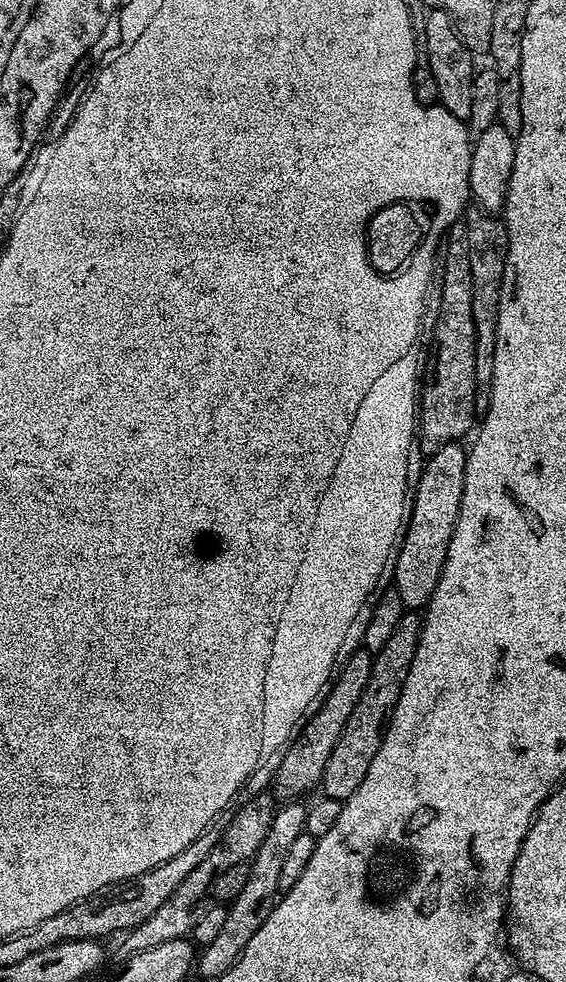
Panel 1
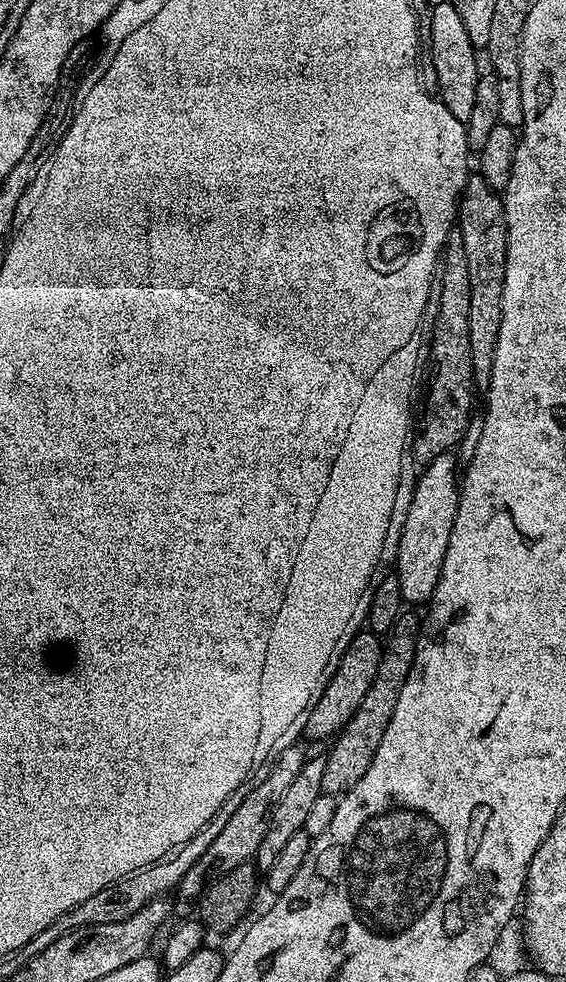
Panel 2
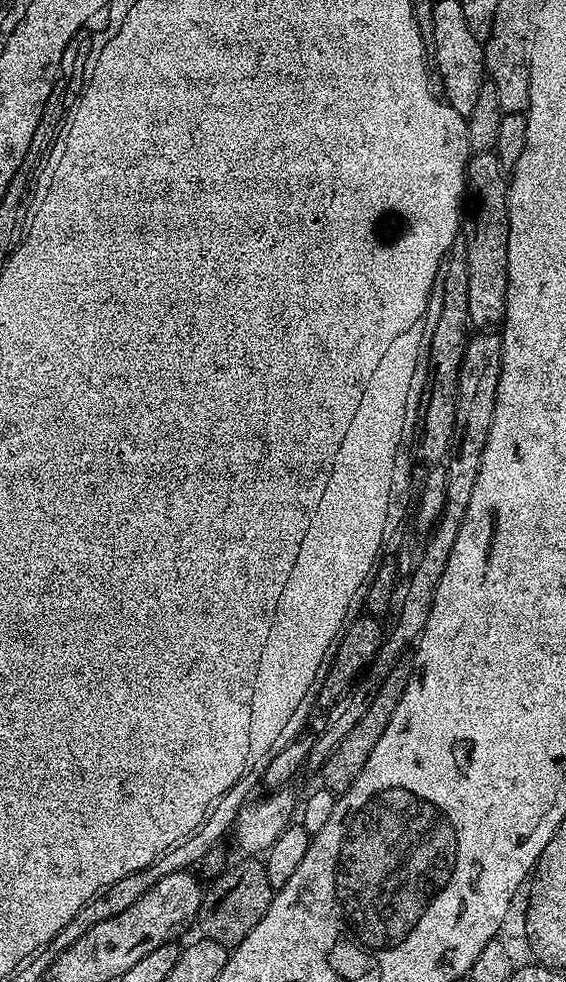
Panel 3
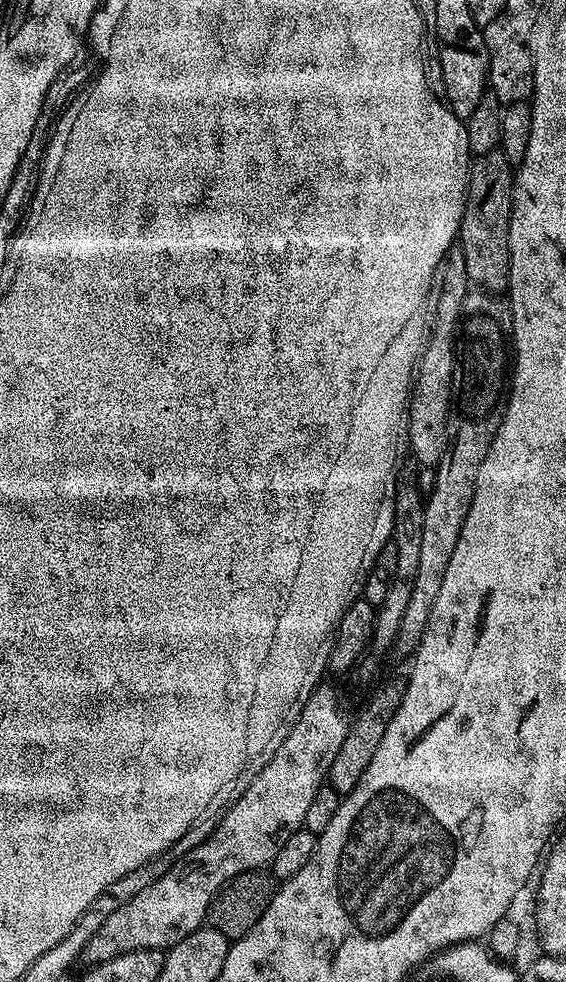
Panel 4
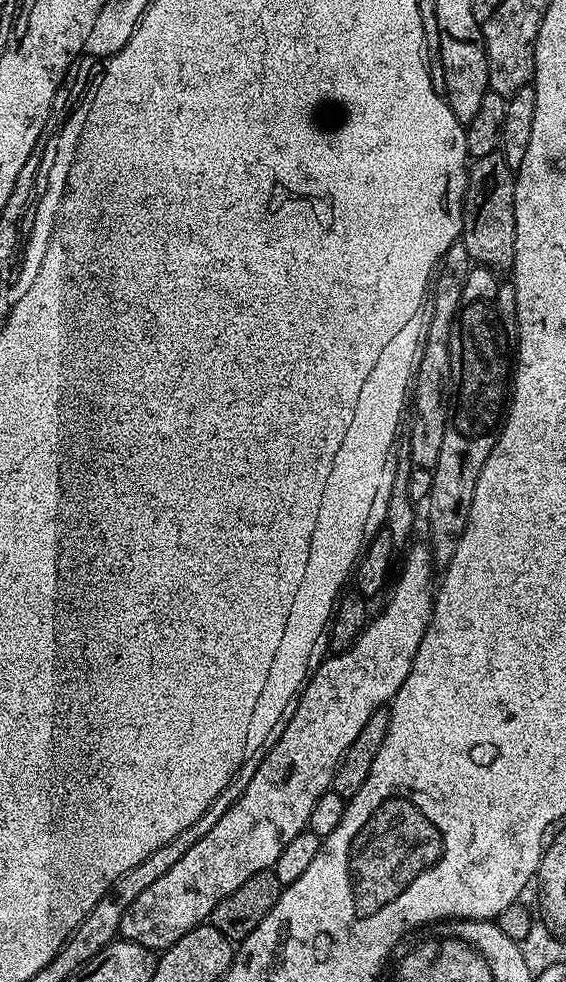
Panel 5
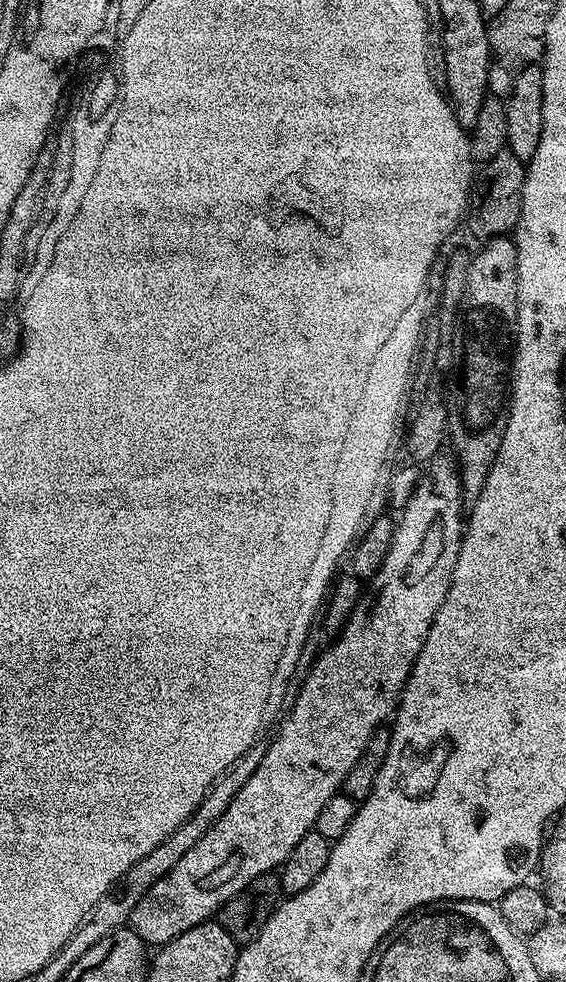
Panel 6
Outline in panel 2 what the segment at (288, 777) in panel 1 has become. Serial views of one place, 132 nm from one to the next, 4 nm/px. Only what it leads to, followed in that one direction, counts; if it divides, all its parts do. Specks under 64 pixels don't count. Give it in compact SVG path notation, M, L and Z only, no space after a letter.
M361 630L346 646L342 658L338 662L338 670L326 682L326 690L322 690L322 698L310 710L310 718L306 718L304 736L312 740L324 740L335 737L341 728L350 722L354 710L362 706L362 698L366 698L366 690L370 690L370 682L374 682L374 674L378 674L378 662L382 658L382 640L371 630Z

